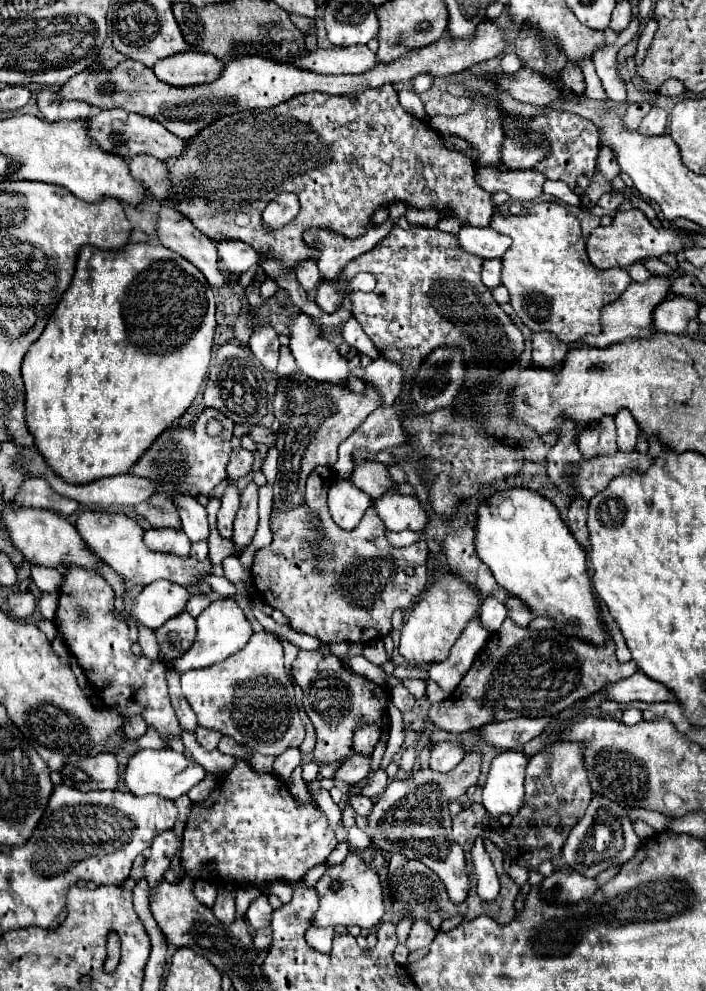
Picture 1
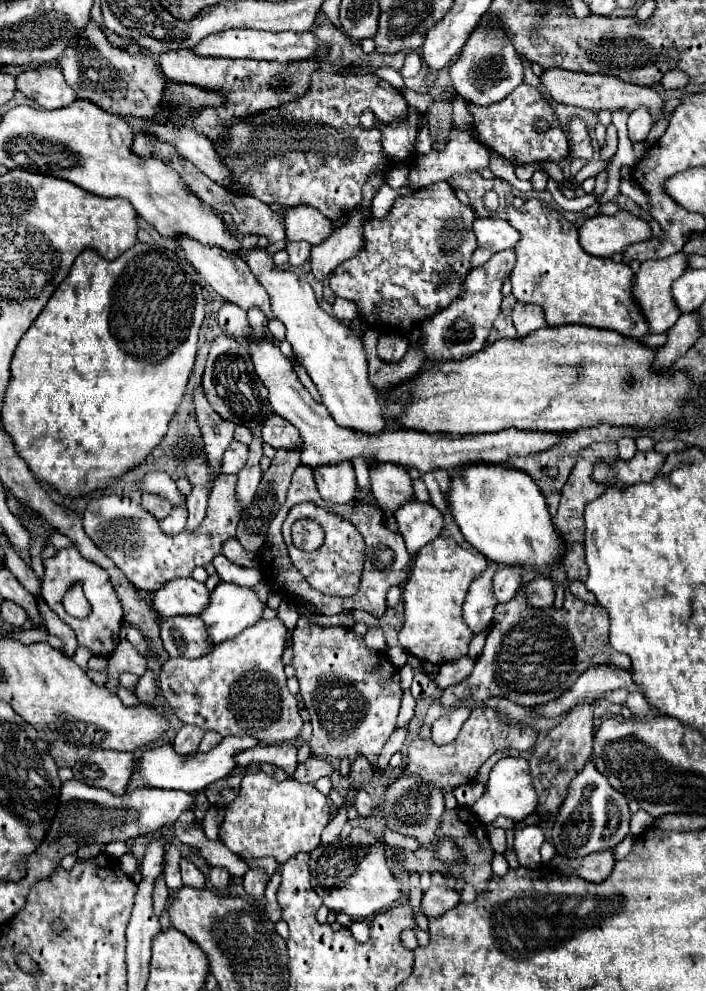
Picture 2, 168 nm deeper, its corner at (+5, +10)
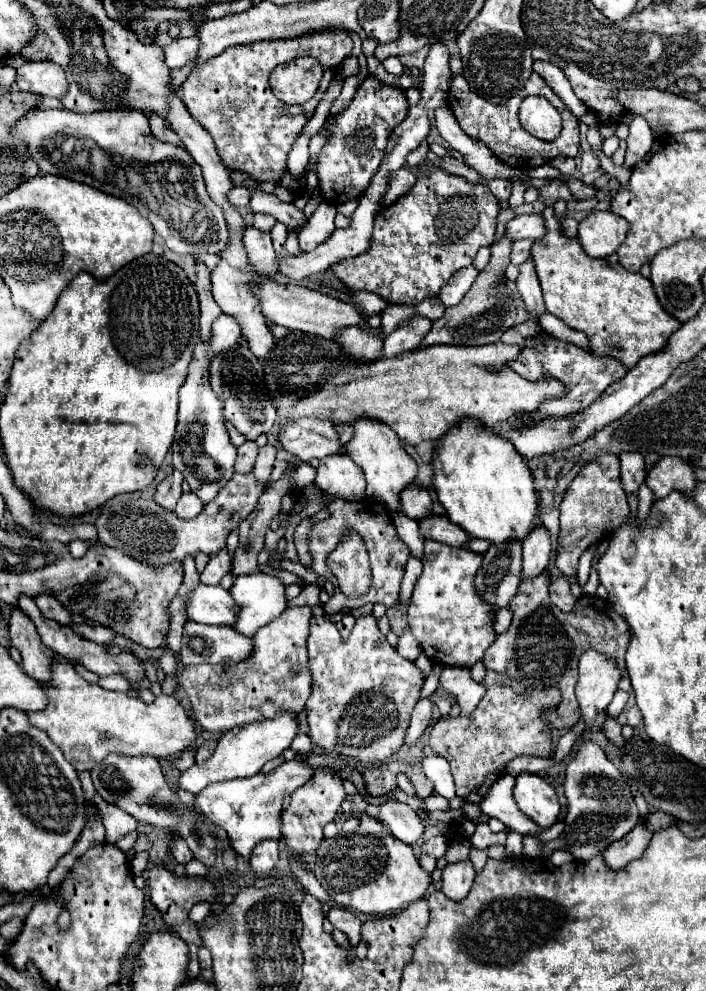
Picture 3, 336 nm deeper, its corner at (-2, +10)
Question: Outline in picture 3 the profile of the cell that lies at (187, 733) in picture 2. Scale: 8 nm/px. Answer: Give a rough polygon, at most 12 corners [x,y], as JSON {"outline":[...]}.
{"outline":[[194,750],[182,752],[174,760],[174,768],[180,772],[194,764]]}

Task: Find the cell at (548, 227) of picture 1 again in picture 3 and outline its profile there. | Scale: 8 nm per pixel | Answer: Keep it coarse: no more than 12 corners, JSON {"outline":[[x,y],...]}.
{"outline":[[542,214],[546,310],[626,370],[682,322],[650,280],[590,258]]}

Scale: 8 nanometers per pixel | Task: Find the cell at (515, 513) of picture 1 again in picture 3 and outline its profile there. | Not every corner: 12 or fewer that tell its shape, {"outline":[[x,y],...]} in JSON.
{"outline":[[476,420],[442,436],[432,488],[492,544],[526,538],[538,498],[524,458]]}

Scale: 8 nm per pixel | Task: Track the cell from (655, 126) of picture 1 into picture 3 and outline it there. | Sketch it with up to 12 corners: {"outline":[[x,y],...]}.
{"outline":[[642,116],[630,124],[626,164],[638,164],[652,148],[652,130]]}

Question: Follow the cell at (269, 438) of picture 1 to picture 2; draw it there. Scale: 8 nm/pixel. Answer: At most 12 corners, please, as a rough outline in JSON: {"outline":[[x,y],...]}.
{"outline":[[277,414],[263,422],[261,438],[273,448],[301,448],[297,428]]}

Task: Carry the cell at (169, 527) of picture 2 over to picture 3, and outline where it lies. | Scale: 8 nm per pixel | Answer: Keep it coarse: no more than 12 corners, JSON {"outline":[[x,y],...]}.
{"outline":[[194,492],[182,494],[176,514],[190,520],[204,504]]}

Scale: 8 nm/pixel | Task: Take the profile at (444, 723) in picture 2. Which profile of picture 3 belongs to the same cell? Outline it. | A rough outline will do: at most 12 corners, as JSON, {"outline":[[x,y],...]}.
{"outline":[[444,668],[440,686],[470,714],[486,688],[468,668]]}

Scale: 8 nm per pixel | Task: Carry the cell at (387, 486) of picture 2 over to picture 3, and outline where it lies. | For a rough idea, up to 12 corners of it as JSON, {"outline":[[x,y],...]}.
{"outline":[[410,486],[400,494],[402,514],[422,520],[432,514],[432,498]]}

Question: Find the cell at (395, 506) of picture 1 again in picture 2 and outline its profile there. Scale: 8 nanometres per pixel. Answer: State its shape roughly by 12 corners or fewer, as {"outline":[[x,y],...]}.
{"outline":[[409,500],[395,514],[411,556],[439,536],[441,512]]}

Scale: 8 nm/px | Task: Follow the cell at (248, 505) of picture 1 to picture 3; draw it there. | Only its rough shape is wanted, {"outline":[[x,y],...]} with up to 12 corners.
{"outline":[[272,444],[260,448],[254,476],[268,482],[276,448]]}

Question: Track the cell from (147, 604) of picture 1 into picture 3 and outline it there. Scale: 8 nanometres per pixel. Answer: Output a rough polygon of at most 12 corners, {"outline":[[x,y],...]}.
{"outline":[[200,584],[186,614],[194,622],[236,622],[236,602],[222,586]]}

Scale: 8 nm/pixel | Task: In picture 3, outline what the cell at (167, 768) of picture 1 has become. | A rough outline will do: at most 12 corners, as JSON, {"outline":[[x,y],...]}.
{"outline":[[298,714],[232,728],[178,778],[196,794],[254,776],[290,748]]}

